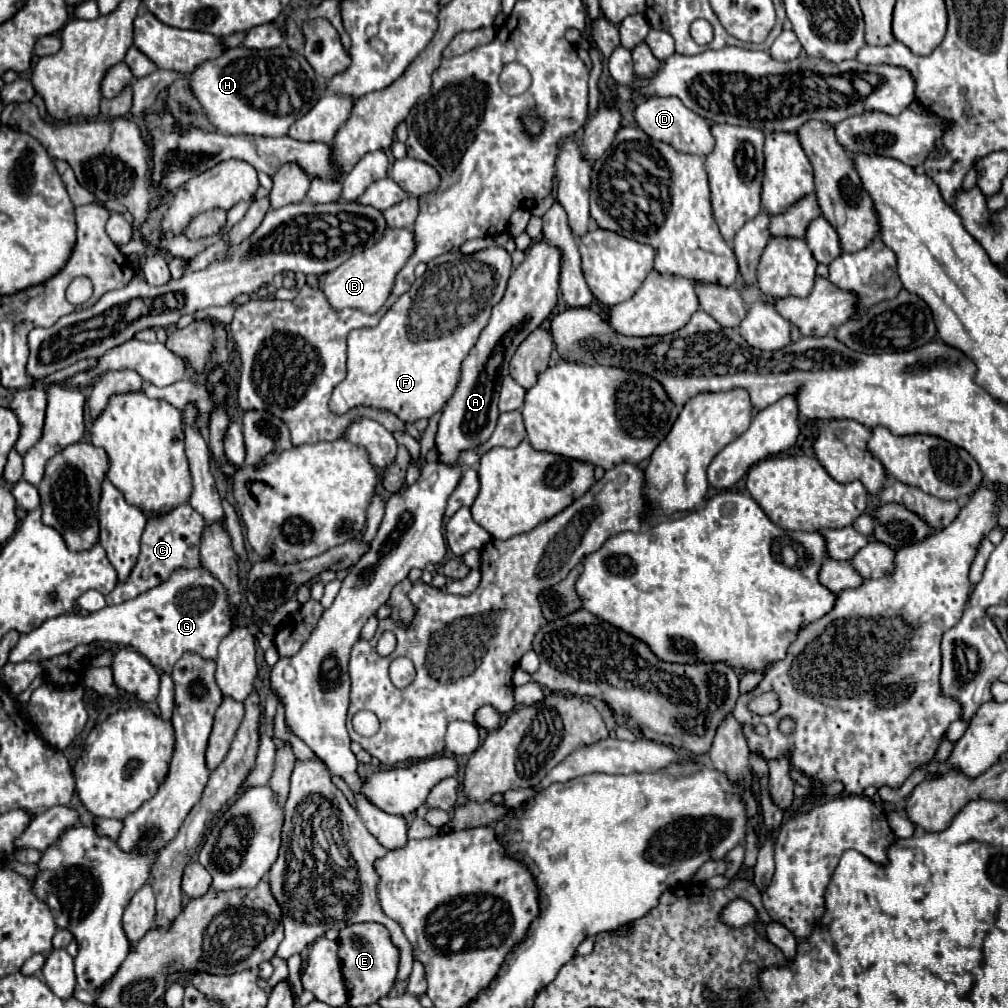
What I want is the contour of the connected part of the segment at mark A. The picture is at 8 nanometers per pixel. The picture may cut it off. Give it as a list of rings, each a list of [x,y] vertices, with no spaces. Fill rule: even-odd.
[[[546,240],[534,242],[526,260],[512,270],[504,298],[492,308],[488,326],[482,330],[476,346],[468,352],[462,364],[462,378],[454,396],[446,402],[442,418],[438,424],[436,446],[440,450],[440,462],[454,464],[458,462],[460,450],[472,450],[484,444],[496,428],[498,420],[498,392],[502,380],[508,376],[508,364],[512,354],[524,342],[524,338],[538,328],[544,318],[554,310],[558,302],[558,280],[562,270],[562,254],[558,246],[548,244]]]

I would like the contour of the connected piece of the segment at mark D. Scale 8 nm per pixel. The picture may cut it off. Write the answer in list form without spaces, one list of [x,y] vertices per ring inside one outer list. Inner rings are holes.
[[[668,96],[668,98],[646,98],[646,100],[642,100],[634,110],[634,120],[652,140],[666,142],[680,152],[688,152],[688,154],[696,154],[696,156],[708,156],[714,148],[710,124],[702,116],[698,116],[690,108],[686,108],[678,98]]]

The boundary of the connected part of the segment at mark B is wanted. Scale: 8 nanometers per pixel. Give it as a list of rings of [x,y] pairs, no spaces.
[[[388,228],[384,238],[376,242],[372,248],[366,248],[364,252],[354,254],[336,270],[326,272],[320,280],[320,288],[328,296],[334,310],[360,308],[366,314],[374,314],[386,302],[388,294],[392,292],[392,282],[396,280],[396,274],[402,270],[404,262],[408,262],[414,250],[416,250],[416,240],[412,234],[412,228],[404,228],[404,230]]]

